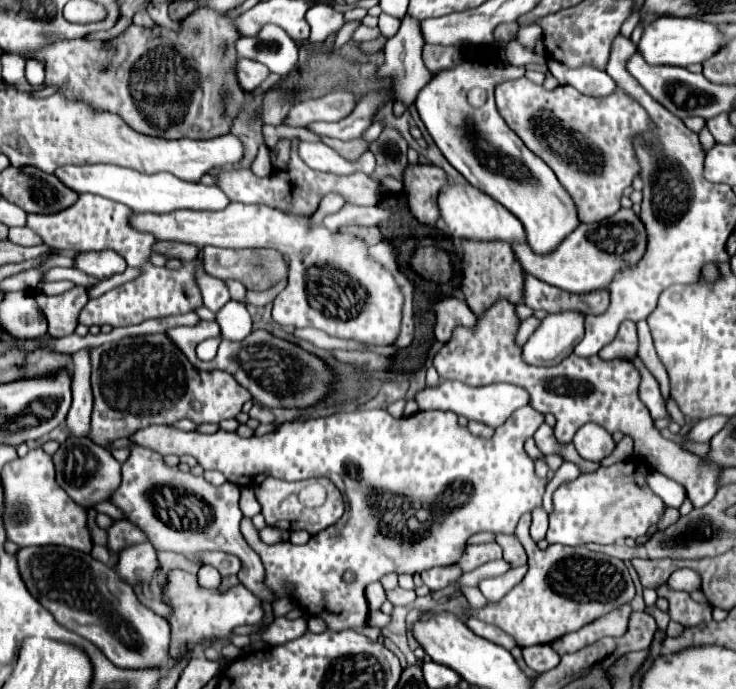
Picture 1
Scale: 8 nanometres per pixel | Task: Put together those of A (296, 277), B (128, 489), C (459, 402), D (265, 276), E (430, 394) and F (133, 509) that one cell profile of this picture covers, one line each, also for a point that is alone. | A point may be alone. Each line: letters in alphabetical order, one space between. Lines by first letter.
A
B F
C E
D

